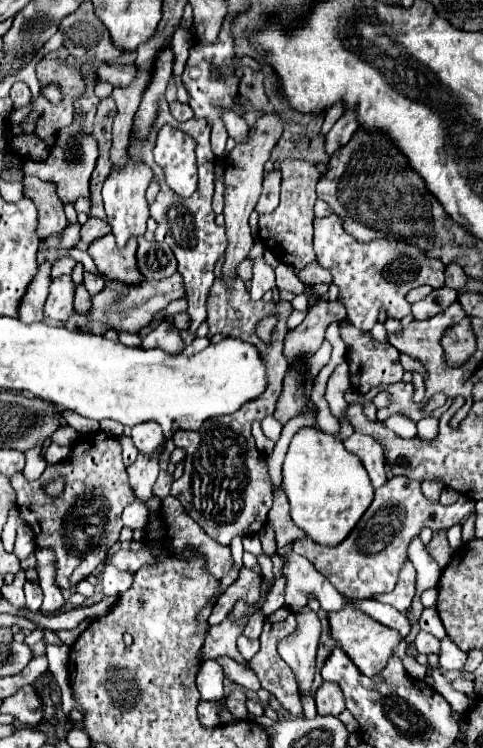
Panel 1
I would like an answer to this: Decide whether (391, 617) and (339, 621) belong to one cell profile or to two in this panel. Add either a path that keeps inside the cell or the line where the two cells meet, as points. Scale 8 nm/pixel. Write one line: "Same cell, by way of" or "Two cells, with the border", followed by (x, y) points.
Two cells, with the border (352, 601), (359, 611), (370, 615), (371, 619), (377, 620), (380, 624), (398, 631), (403, 639)

